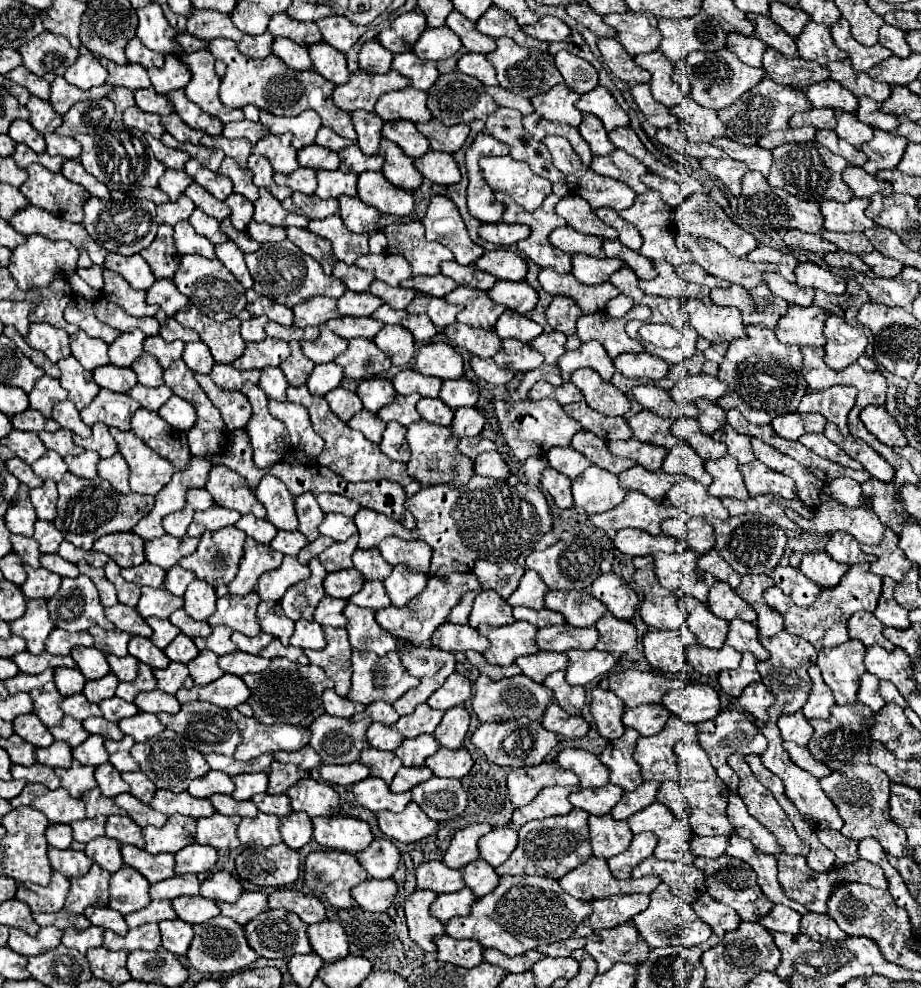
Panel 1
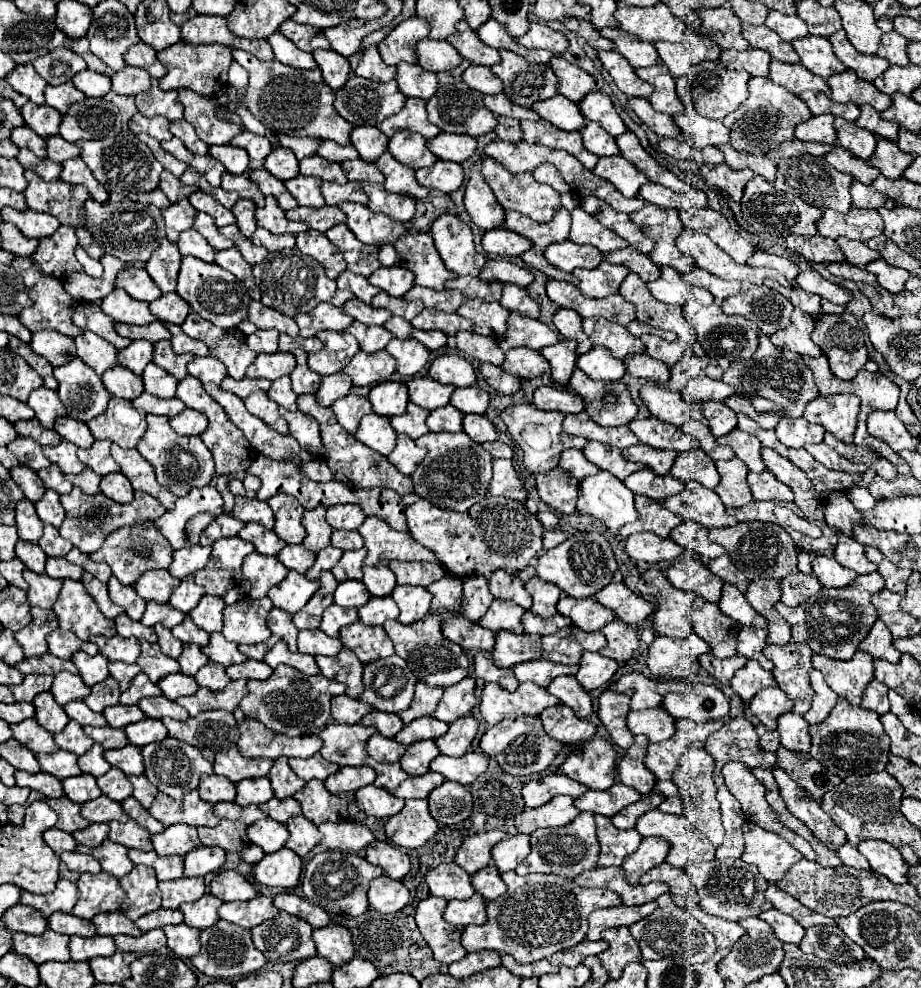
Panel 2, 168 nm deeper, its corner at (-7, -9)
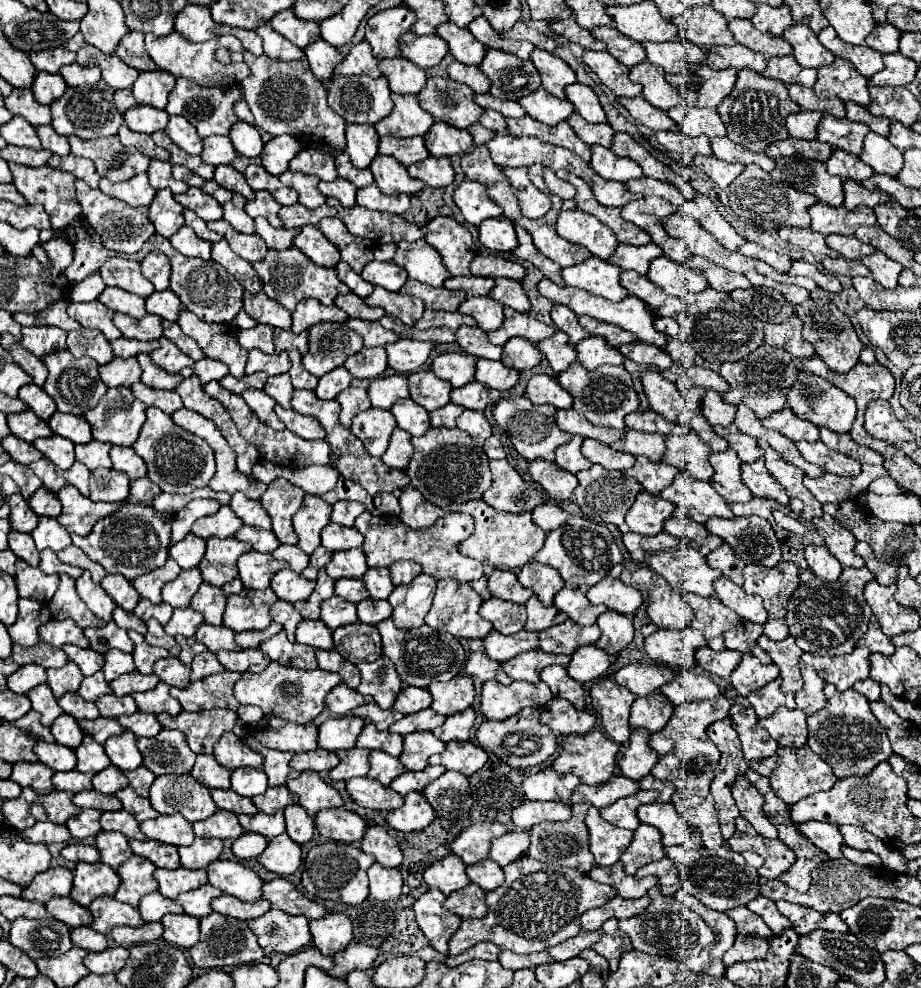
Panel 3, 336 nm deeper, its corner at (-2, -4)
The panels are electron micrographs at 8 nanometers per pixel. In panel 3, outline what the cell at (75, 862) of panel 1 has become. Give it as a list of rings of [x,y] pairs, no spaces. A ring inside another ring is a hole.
[[[67,844],[61,850],[61,856],[71,862],[97,862],[99,860],[99,850],[89,844]]]

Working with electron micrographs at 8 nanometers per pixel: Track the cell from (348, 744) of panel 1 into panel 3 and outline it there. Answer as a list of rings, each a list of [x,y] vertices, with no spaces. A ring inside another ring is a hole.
[[[335,716],[325,720],[319,726],[319,748],[337,752],[337,750],[351,750],[355,748],[355,740],[363,730],[365,722],[353,716]]]

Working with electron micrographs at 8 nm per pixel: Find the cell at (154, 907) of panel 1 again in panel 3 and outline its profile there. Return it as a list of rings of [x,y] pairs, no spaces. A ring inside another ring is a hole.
[[[153,892],[147,894],[147,898],[141,898],[139,912],[143,922],[159,922],[165,914],[183,914],[183,908],[175,900],[169,900],[159,892]]]

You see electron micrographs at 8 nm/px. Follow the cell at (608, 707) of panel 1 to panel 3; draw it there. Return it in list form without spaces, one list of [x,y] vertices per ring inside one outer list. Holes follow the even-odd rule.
[[[605,678],[593,684],[591,698],[593,698],[595,712],[603,720],[605,732],[615,742],[627,742],[631,732],[627,718],[629,718],[629,706],[633,704],[635,694],[625,686],[619,686],[615,680]]]

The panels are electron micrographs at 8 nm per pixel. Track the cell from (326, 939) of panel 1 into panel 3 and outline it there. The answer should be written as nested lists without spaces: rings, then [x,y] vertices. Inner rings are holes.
[[[327,914],[325,918],[309,922],[313,946],[327,956],[347,948],[353,940],[353,924],[345,914]]]

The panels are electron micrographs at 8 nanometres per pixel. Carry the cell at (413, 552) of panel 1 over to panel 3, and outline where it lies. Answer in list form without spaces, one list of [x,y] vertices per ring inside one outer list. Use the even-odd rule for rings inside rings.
[[[403,560],[403,562],[393,562],[389,566],[389,572],[391,572],[391,582],[399,586],[399,584],[409,584],[413,578],[417,578],[423,572],[423,568],[417,562]]]

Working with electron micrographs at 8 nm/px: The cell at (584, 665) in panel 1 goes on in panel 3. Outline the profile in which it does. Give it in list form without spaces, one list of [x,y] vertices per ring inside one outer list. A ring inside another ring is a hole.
[[[583,646],[573,652],[567,672],[573,680],[585,684],[585,682],[597,680],[603,672],[607,672],[609,666],[611,666],[611,662],[609,662],[607,652],[603,652],[595,646]]]

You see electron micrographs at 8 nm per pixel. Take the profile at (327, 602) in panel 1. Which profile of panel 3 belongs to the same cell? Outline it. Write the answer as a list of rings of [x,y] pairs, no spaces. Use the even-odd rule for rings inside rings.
[[[331,596],[329,600],[323,602],[319,620],[323,620],[323,624],[329,626],[329,630],[335,630],[339,626],[357,622],[357,608],[355,608],[355,604],[343,600],[339,596]]]

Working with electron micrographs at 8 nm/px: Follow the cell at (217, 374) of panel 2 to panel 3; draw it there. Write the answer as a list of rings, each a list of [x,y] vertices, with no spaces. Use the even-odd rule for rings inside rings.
[[[203,358],[203,360],[195,362],[193,366],[181,370],[181,376],[183,376],[183,378],[187,378],[187,376],[191,376],[191,374],[195,374],[195,376],[201,380],[201,384],[207,384],[207,382],[211,382],[211,380],[221,380],[223,376],[229,374],[229,370],[227,370],[227,364],[223,364],[223,362],[219,362],[219,360]]]

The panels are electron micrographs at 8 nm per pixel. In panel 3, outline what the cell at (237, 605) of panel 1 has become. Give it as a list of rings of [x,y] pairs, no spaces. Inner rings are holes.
[[[271,588],[265,590],[243,590],[227,598],[223,626],[231,628],[233,632],[247,632],[247,630],[263,630],[271,624],[269,608],[277,600]]]

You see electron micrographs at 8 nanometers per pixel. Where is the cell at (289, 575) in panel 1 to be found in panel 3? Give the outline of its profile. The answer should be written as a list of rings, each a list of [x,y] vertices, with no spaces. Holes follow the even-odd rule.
[[[291,568],[279,570],[271,578],[271,590],[277,594],[277,598],[291,602],[291,604],[301,602],[307,596],[311,596],[313,588],[315,588],[315,582],[305,580],[301,574],[295,574]]]

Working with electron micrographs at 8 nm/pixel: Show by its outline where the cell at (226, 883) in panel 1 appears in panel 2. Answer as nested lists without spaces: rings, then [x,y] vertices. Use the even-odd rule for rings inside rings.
[[[222,869],[214,875],[214,879],[210,883],[210,893],[222,901],[248,901],[248,899],[256,897],[258,891],[238,871],[230,871],[230,869],[224,871]]]

